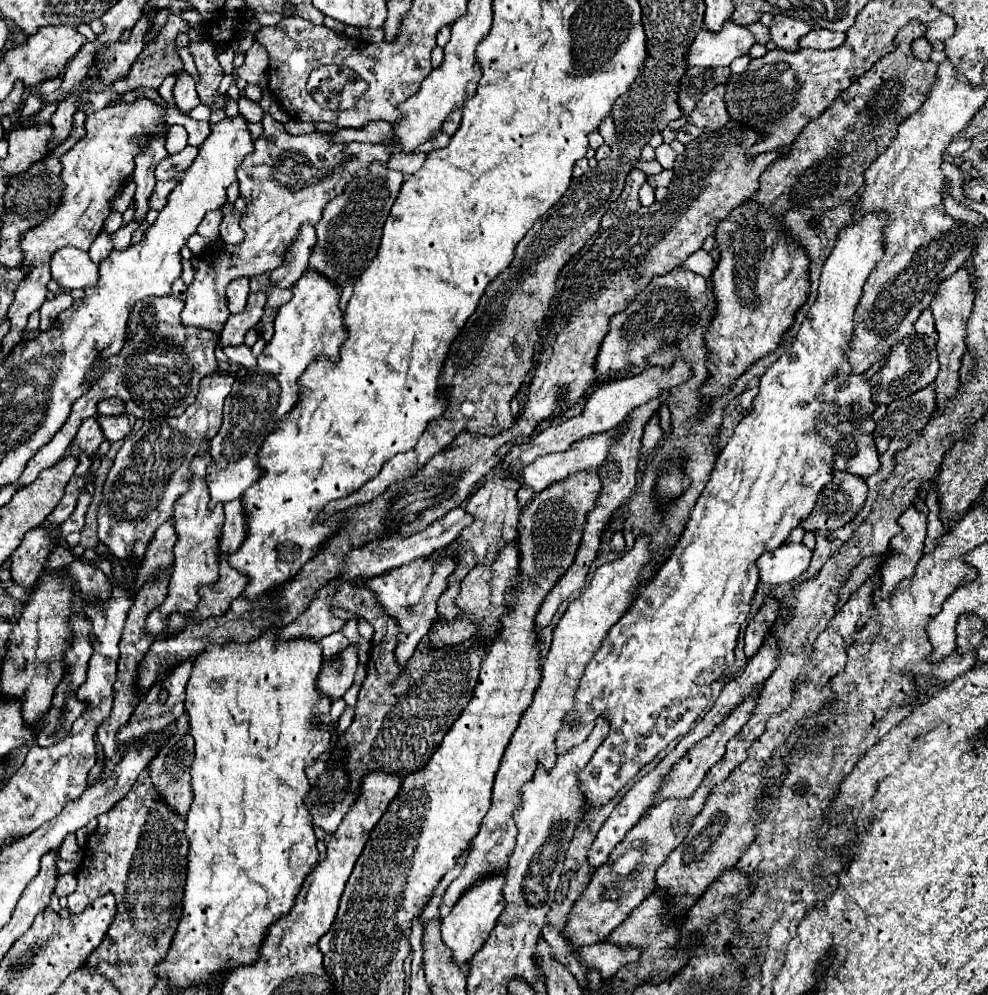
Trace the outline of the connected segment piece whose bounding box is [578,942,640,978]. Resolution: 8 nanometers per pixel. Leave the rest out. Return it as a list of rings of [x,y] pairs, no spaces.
[[[592,944],[580,948],[580,962],[586,968],[600,968],[600,972],[608,978],[620,964],[628,964],[628,960],[636,960],[640,952],[632,952],[630,948],[612,948],[612,944]]]

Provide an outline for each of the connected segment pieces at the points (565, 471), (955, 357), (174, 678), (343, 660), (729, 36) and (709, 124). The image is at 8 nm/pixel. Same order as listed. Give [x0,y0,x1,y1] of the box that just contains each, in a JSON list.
[[522,428,618,492],[930,266,972,396],[116,660,194,746],[316,646,358,702],[688,22,754,68],[678,86,728,140]]

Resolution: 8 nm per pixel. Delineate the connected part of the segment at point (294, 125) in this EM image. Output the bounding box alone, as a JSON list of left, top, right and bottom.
[284,119,315,136]

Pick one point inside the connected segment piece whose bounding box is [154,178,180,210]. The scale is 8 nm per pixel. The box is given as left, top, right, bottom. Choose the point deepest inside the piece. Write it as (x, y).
(162, 189)

